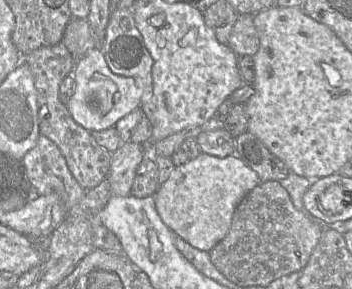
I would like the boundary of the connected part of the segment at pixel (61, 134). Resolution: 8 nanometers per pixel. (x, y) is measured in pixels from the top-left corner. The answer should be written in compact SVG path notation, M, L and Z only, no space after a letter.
M59 43L37 48L23 56L22 61L29 66L34 79L39 134L58 146L71 174L83 189L90 190L97 187L108 176L112 153L98 145L91 132L74 121L66 105L59 98L60 84L67 76L73 74L77 60L62 43Z

